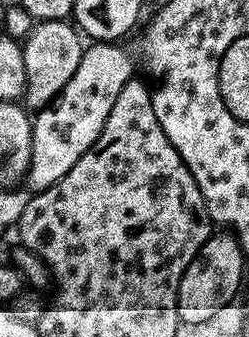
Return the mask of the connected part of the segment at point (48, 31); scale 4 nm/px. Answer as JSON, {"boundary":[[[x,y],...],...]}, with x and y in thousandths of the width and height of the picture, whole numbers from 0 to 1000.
{"boundary":[[[277,59],[153,62],[141,71],[137,89],[112,101],[88,134],[96,211],[104,214],[96,312],[108,326],[177,323],[213,303],[273,246],[273,234],[305,223],[305,199],[321,199],[333,142],[333,113]]]}

